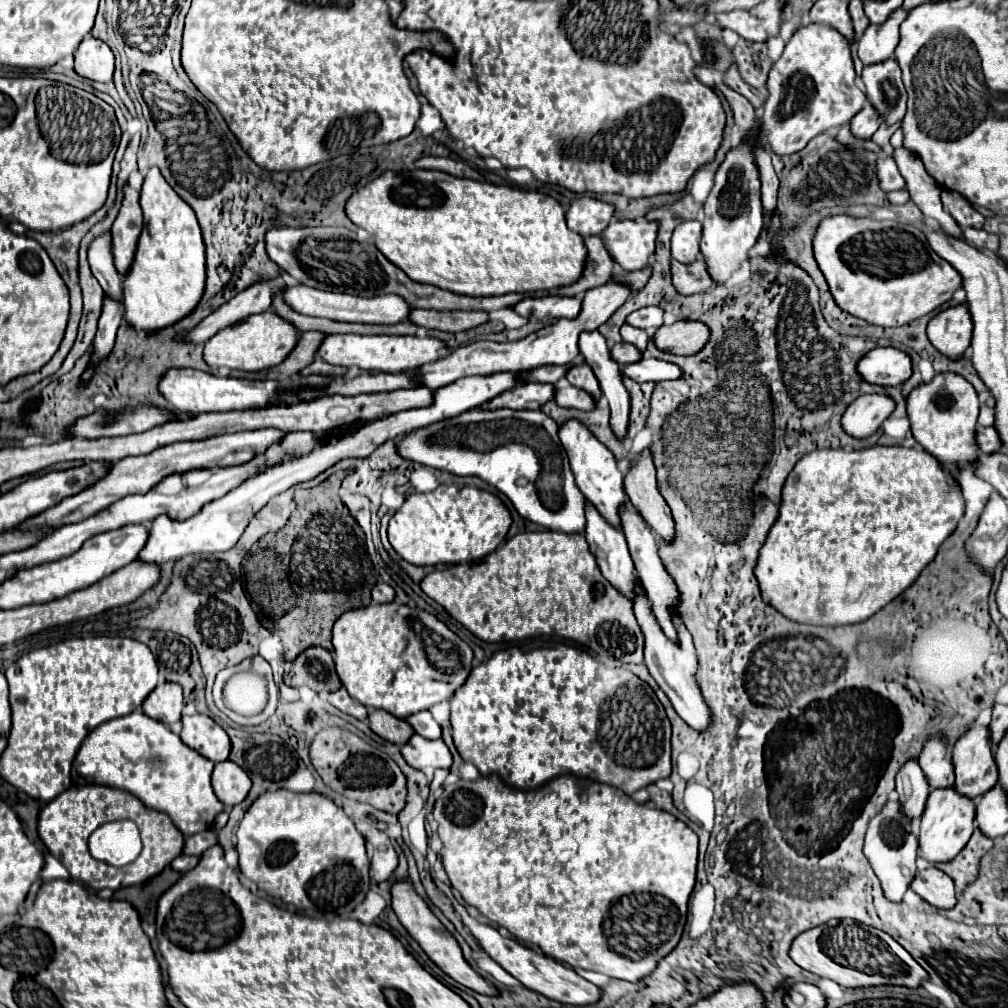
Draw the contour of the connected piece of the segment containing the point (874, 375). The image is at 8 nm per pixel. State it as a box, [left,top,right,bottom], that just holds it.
[857,348,911,386]

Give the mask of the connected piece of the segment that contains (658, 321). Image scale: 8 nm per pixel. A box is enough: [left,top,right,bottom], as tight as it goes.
[627,306,663,330]

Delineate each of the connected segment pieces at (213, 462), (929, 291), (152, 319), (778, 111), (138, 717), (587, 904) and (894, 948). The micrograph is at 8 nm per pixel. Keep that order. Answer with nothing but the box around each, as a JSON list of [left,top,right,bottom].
[[17,428,285,530],[813,218,961,328],[123,168,207,334],[759,24,867,156],[73,710,225,836],[433,774,697,982],[791,920,927,988]]

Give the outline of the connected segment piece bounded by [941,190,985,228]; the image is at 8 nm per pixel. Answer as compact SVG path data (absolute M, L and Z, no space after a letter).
M943 190L941 192L941 202L943 202L943 208L955 218L955 222L961 228L969 228L969 226L971 228L983 228L983 220L985 218L959 192Z

